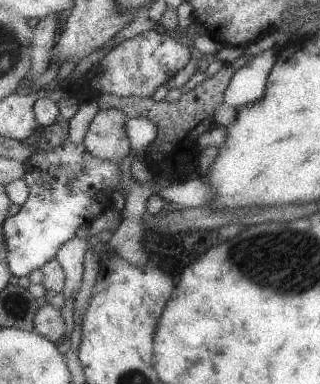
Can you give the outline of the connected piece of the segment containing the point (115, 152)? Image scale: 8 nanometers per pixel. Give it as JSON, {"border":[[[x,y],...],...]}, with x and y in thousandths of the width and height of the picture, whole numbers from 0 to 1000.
{"border":[[[363,281],[309,286],[259,367],[284,406],[375,427],[406,401],[409,372],[391,344],[397,299]]]}

